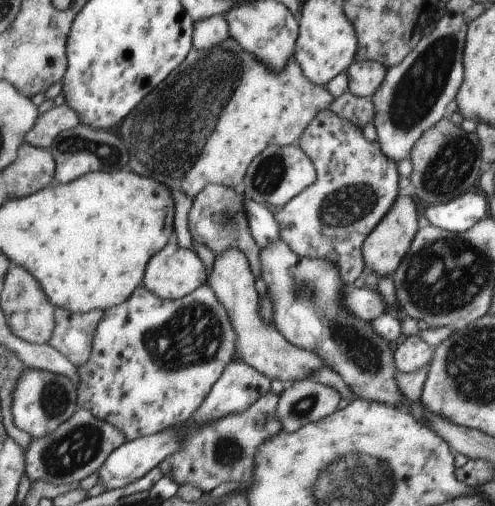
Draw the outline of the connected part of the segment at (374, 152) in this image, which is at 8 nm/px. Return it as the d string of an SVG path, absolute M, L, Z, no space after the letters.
M329 108L315 115L300 135L298 146L313 162L316 180L288 201L281 211L274 212L275 221L280 227L280 239L299 257L328 260L335 265L341 265L344 285L351 286L358 277L364 277L367 270L362 254L363 242L402 192L398 183L400 175L397 173L397 163L383 153L378 141L368 141L359 126L340 118Z

